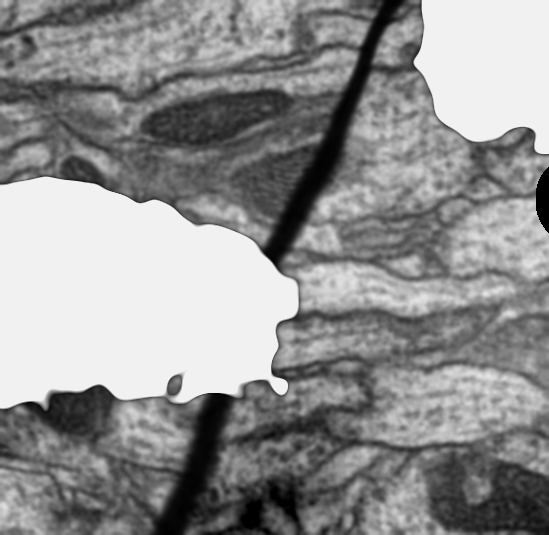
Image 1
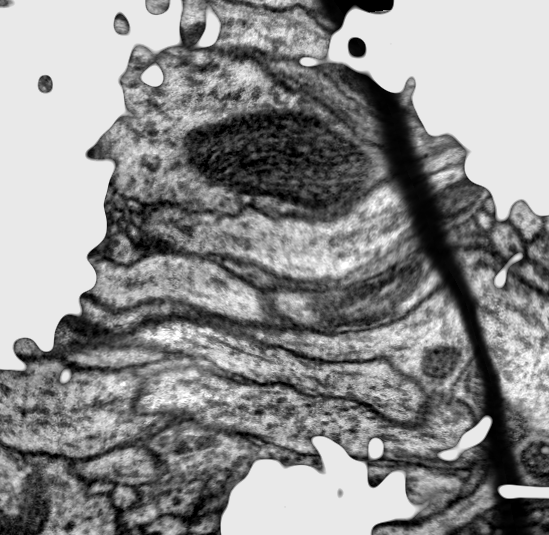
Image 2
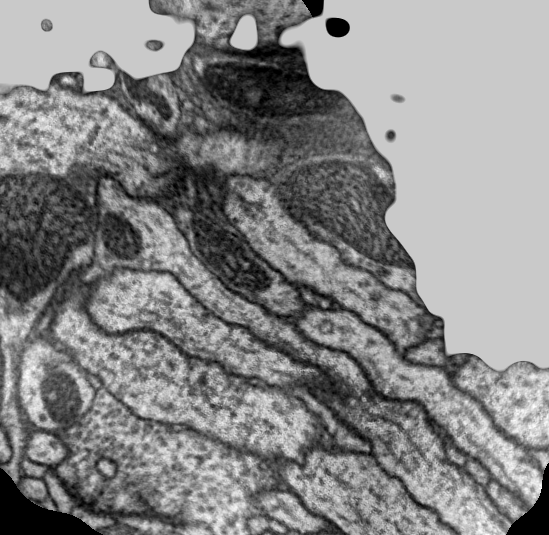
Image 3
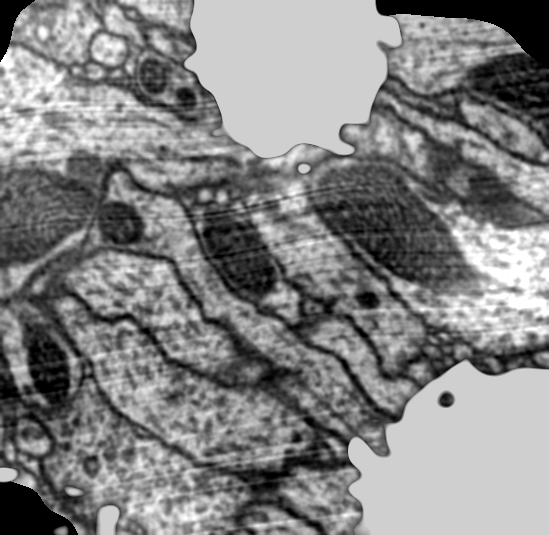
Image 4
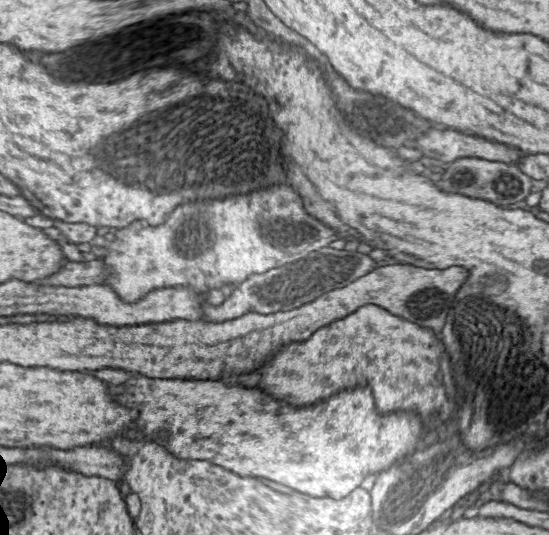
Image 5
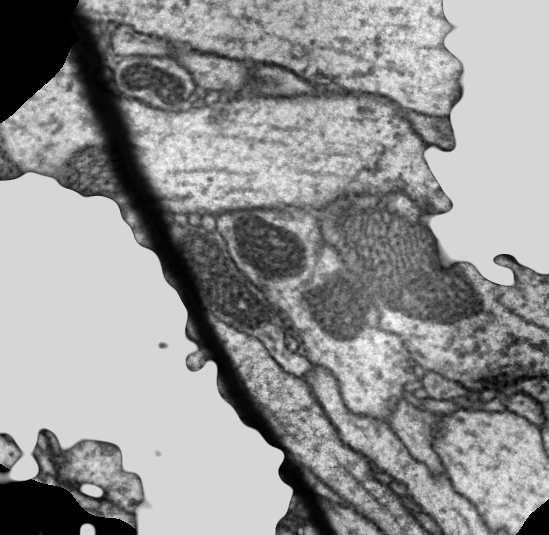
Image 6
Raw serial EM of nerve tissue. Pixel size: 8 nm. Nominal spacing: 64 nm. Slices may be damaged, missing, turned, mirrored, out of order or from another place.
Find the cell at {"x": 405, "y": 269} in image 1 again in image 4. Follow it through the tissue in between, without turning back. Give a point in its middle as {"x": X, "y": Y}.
{"x": 421, "y": 372}

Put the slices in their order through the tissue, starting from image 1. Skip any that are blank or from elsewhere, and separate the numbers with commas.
1, 2, 3, 4, 5, 6

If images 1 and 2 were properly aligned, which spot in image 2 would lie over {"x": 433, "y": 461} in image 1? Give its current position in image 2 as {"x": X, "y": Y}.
{"x": 55, "y": 474}

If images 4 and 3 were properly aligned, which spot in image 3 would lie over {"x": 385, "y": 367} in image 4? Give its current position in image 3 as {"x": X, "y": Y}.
{"x": 401, "y": 358}

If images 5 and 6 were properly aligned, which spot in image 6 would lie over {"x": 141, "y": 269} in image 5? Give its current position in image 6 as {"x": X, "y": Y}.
{"x": 362, "y": 373}

